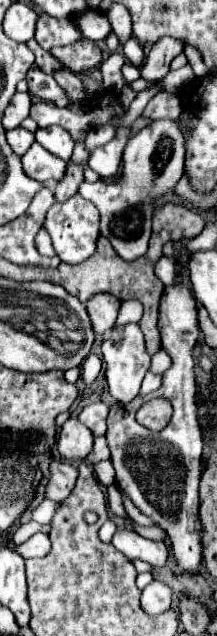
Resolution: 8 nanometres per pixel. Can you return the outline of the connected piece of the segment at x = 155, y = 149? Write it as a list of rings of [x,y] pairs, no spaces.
[[[154,119],[128,141],[122,155],[122,177],[118,181],[84,181],[78,187],[78,195],[92,201],[100,211],[100,233],[110,243],[134,243],[138,247],[138,257],[146,255],[148,251],[154,201],[158,201],[166,191],[174,189],[184,173],[186,141],[178,129],[180,127],[174,119]]]

